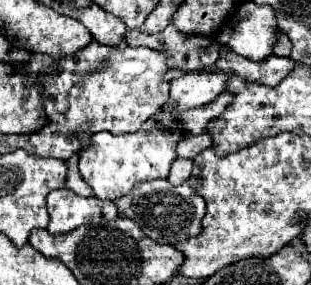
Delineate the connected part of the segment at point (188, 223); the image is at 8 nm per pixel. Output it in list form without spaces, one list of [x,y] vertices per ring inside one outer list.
[[[166,179],[138,183],[138,187],[130,191],[130,195],[124,195],[122,199],[116,199],[114,203],[118,207],[120,217],[132,219],[134,223],[138,223],[138,227],[142,227],[142,231],[150,239],[154,239],[156,243],[166,243],[166,245],[186,241],[186,233],[188,237],[198,235],[198,231],[202,229],[200,225],[202,217],[206,213],[204,199],[194,191],[194,187],[188,181],[178,187],[170,185]]]

